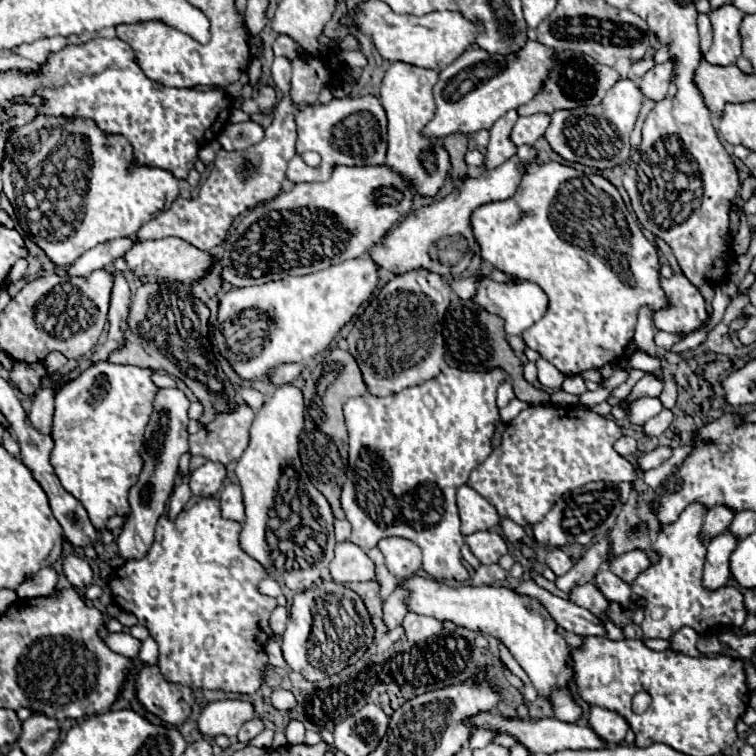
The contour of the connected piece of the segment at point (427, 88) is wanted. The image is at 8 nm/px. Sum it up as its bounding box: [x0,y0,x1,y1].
[380,62,450,196]

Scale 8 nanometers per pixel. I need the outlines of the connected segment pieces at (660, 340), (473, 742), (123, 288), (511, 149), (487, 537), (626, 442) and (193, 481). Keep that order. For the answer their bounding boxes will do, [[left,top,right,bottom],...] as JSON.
[[656,332,684,348],[470,728,496,748],[92,272,130,362],[484,110,516,170],[466,530,506,564],[614,436,638,456],[190,462,226,496]]

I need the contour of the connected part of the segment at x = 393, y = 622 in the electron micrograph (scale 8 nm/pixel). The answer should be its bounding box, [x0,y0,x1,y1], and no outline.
[382,586,408,630]

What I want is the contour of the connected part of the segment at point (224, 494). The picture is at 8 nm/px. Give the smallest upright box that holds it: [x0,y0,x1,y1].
[220,484,244,522]

